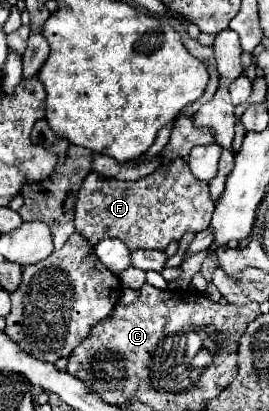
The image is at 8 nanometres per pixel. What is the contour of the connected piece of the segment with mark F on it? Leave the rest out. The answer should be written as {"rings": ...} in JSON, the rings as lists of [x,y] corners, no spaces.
{"rings":[[[178,159],[170,165],[160,165],[154,173],[138,181],[118,181],[90,173],[74,203],[74,225],[92,247],[104,239],[120,239],[130,251],[164,251],[172,241],[180,241],[186,233],[204,231],[210,225],[212,211],[214,201],[208,183],[192,177],[188,165]]]}

